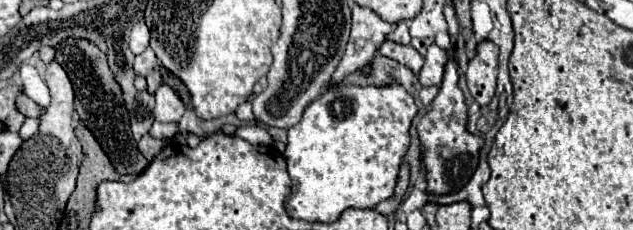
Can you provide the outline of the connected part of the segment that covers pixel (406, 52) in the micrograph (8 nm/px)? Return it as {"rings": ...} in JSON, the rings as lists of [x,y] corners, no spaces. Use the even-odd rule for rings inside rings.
{"rings":[[[389,40],[381,44],[379,52],[381,52],[383,56],[393,58],[393,60],[397,60],[399,64],[403,64],[403,66],[411,68],[411,70],[413,70],[413,74],[419,74],[421,66],[423,66],[423,62],[425,62],[425,60],[423,60],[423,56],[421,56],[413,46],[395,44],[395,42],[389,42]]]}

